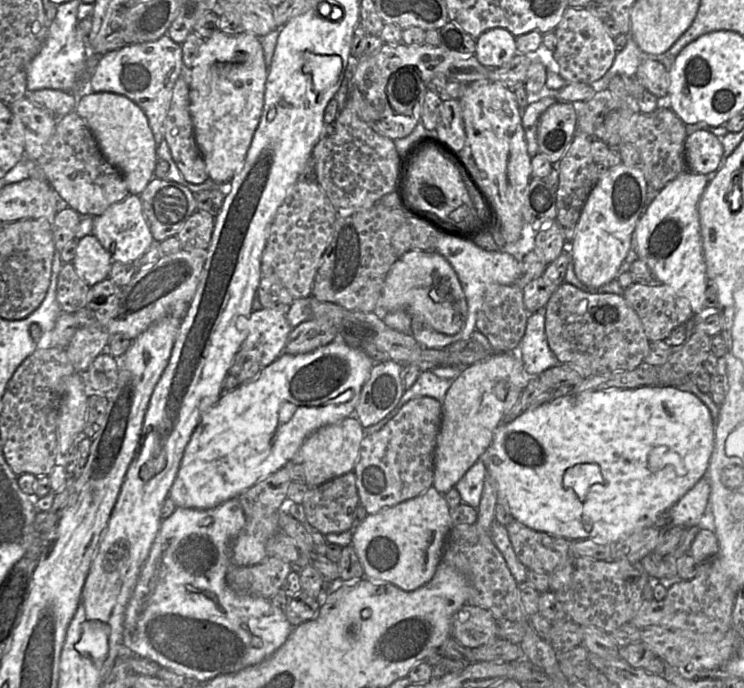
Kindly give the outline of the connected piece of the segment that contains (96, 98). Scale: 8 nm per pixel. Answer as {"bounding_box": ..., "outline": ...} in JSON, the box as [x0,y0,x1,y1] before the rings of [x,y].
{"bounding_box":[76,92,157,195],"outline":[[[112,92],[78,96],[76,113],[87,123],[106,160],[123,175],[130,194],[140,195],[154,177],[157,145],[143,110],[129,98]]]}

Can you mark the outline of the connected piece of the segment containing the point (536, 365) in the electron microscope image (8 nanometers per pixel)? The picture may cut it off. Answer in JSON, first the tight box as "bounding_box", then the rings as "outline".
{"bounding_box":[517,308,561,377],"outline":[[[544,308],[529,315],[517,353],[531,377],[537,377],[545,370],[561,365],[547,342]]]}

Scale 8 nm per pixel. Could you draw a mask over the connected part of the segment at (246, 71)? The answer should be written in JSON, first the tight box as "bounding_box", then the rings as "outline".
{"bounding_box":[186,29,268,184],"outline":[[[219,29],[207,38],[186,76],[189,78],[189,111],[196,145],[204,159],[208,179],[218,184],[230,182],[241,169],[261,119],[268,68],[259,38],[243,30],[224,33]]]}

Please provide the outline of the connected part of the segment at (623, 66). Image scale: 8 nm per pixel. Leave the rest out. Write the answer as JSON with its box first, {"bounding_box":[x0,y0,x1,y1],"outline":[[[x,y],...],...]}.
{"bounding_box":[591,35,649,93],"outline":[[[632,35],[628,36],[624,49],[616,54],[610,69],[601,79],[591,84],[595,93],[607,90],[610,80],[616,75],[634,77],[640,63],[649,57],[639,49]]]}

